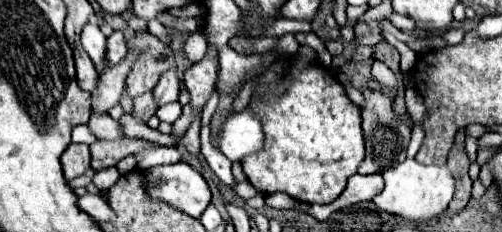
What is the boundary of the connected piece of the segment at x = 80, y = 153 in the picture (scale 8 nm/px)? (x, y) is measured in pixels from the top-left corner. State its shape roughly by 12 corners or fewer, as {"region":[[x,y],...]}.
{"region":[[69,144],[61,156],[65,180],[89,170],[89,146]]}

